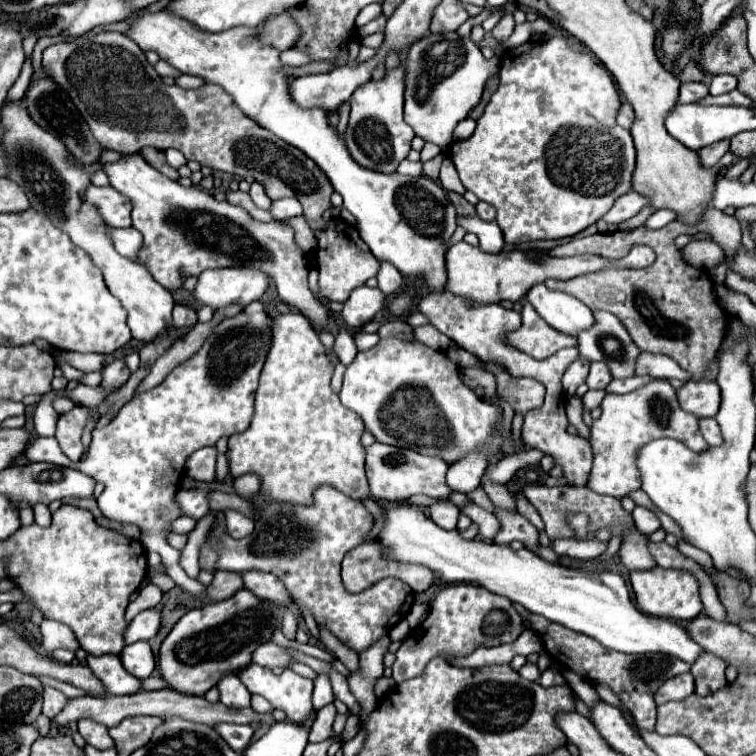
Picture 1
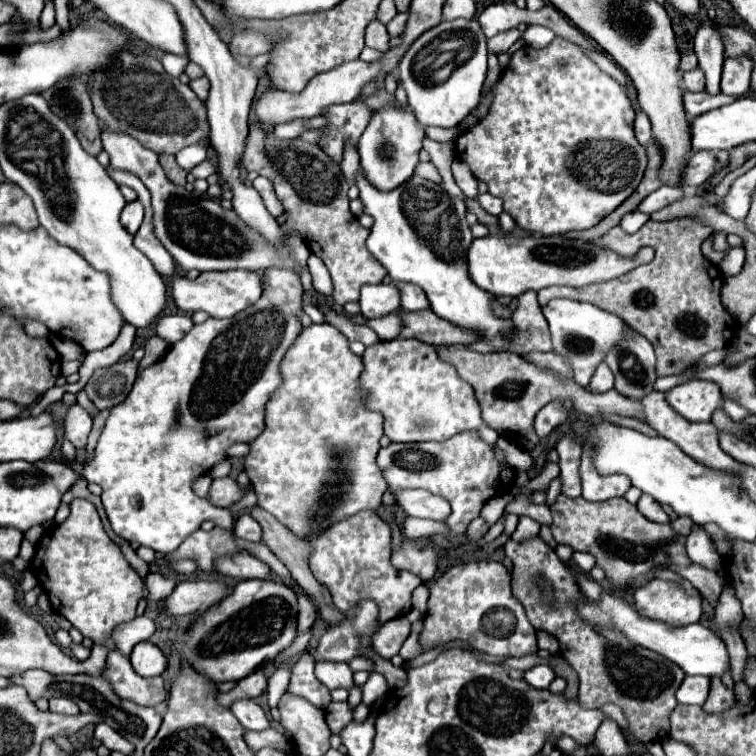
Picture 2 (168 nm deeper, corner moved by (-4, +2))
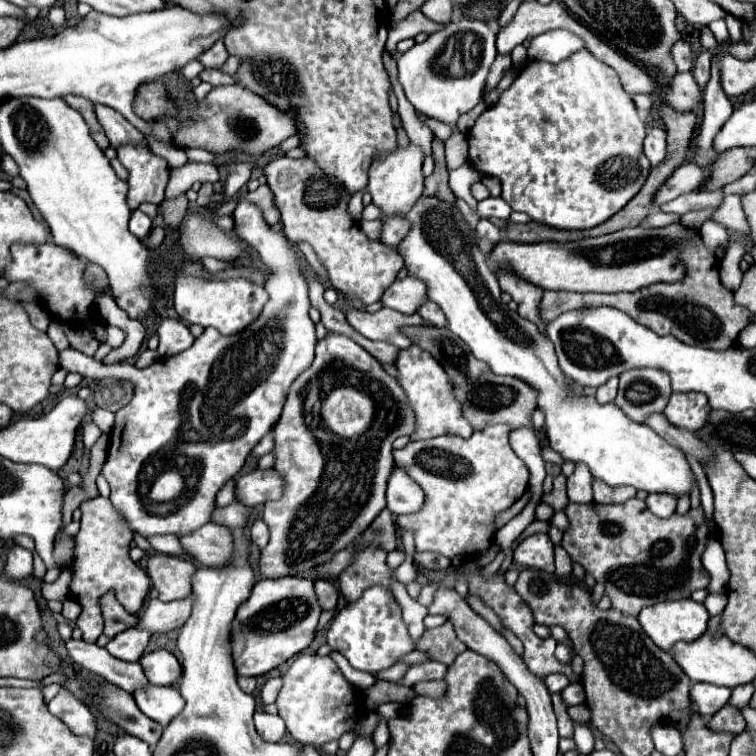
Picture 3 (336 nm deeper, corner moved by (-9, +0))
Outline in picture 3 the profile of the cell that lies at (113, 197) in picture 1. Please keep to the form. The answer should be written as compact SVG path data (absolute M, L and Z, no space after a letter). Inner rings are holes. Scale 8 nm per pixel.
M134 210L132 212L132 216L130 216L130 232L136 236L136 238L146 238L148 236L148 232L150 232L150 226L152 226L152 220L146 216L146 214L142 214L140 210Z

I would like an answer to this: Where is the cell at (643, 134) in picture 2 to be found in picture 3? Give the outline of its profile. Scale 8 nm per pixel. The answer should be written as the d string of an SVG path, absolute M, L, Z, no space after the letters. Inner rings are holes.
M650 128L644 140L644 154L648 156L652 166L658 166L658 162L666 156L666 132L662 128Z

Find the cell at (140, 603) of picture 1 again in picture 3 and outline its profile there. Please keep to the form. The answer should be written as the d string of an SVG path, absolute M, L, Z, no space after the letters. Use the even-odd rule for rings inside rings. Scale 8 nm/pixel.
M166 554L150 556L146 572L152 580L152 586L160 592L158 598L162 602L180 600L192 592L192 576L196 568L188 558L174 558Z

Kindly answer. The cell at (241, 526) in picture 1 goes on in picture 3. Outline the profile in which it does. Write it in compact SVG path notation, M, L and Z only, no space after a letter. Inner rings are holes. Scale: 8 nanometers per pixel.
M254 520L250 526L250 542L258 548L264 548L268 544L268 526L264 520Z

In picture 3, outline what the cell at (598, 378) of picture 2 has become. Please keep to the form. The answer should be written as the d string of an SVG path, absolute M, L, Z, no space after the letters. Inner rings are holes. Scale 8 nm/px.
M612 376L598 388L596 400L600 404L608 404L608 402L612 402L616 398L616 392L618 392L618 376Z

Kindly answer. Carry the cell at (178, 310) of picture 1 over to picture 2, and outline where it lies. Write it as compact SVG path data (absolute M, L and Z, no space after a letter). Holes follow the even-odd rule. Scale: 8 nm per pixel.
M175 314L175 316L161 316L155 324L155 332L159 338L163 338L167 344L175 344L181 340L189 330L193 328L191 316Z

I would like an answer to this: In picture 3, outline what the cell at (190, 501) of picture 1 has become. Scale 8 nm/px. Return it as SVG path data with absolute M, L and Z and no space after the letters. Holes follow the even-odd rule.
M254 470L250 474L244 474L236 478L236 500L244 506L258 506L268 500L278 500L282 494L282 478L274 470Z

